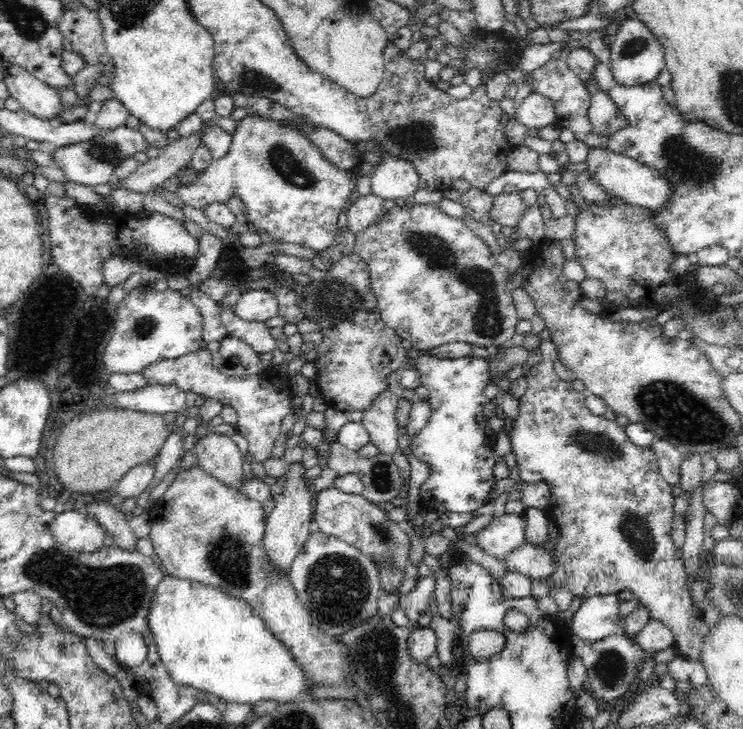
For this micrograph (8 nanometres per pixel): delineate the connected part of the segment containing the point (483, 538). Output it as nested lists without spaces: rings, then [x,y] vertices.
[[[524,512],[514,514],[505,513],[502,514],[502,516],[494,517],[490,523],[478,533],[477,537],[472,538],[478,540],[477,546],[483,551],[486,551],[488,555],[492,555],[502,561],[508,554],[527,544],[526,533],[524,532],[526,532]]]

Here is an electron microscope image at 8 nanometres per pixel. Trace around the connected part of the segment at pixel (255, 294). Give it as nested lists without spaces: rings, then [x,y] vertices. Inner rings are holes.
[[[254,286],[246,287],[244,294],[241,294],[237,300],[234,311],[240,319],[254,323],[256,321],[268,320],[274,318],[277,312],[276,298],[268,291],[261,291]]]

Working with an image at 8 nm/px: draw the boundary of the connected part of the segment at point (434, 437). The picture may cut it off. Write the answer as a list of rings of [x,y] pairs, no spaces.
[[[421,352],[415,360],[415,367],[420,372],[421,384],[429,390],[427,401],[431,406],[431,415],[424,428],[416,434],[411,444],[411,452],[422,462],[431,466],[430,476],[419,486],[422,500],[434,502],[440,513],[444,512],[474,512],[485,510],[490,498],[490,492],[494,490],[494,483],[499,482],[493,473],[496,458],[494,451],[486,435],[486,420],[484,419],[484,404],[490,400],[484,395],[484,388],[491,382],[488,374],[488,358],[460,357],[455,359],[438,359],[430,352]]]

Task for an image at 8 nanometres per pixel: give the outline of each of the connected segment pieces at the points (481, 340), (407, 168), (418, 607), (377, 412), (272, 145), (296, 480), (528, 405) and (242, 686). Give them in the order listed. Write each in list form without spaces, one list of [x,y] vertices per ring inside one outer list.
[[[415,204],[412,208],[395,206],[384,216],[382,222],[379,222],[379,220],[373,221],[368,228],[364,229],[364,232],[358,232],[358,238],[355,238],[354,252],[361,256],[367,264],[371,288],[374,289],[381,318],[392,330],[397,331],[402,339],[409,340],[412,343],[412,347],[416,350],[432,350],[438,346],[450,343],[466,343],[492,350],[509,344],[508,342],[514,336],[516,324],[521,318],[517,313],[515,302],[511,295],[511,285],[506,280],[502,266],[497,262],[496,254],[488,249],[486,241],[478,237],[474,231],[462,223],[462,219],[447,216],[436,205]]]
[[[384,154],[371,176],[372,193],[385,200],[408,200],[420,188],[420,176],[407,157]]]
[[[426,576],[426,578],[419,578],[416,587],[412,589],[409,594],[400,596],[401,610],[409,619],[410,625],[418,625],[417,621],[425,614],[431,601],[434,600],[435,578],[433,576]]]
[[[389,388],[382,390],[370,408],[364,408],[361,420],[369,432],[369,439],[382,454],[388,456],[398,450],[398,423],[396,423],[396,410],[398,410],[399,396],[392,393]]]
[[[250,115],[238,121],[238,126],[232,133],[232,146],[222,158],[214,159],[192,182],[174,187],[173,190],[184,205],[195,209],[204,209],[216,202],[228,203],[231,197],[238,197],[246,205],[247,222],[266,230],[271,240],[300,244],[320,252],[334,242],[339,214],[353,197],[353,193],[357,192],[356,177],[352,171],[340,170],[332,162],[328,162],[322,151],[299,130],[299,126]]]
[[[292,463],[286,470],[288,482],[286,490],[282,494],[275,494],[275,500],[268,508],[267,526],[264,531],[264,546],[267,548],[268,558],[271,558],[272,565],[283,570],[288,576],[291,574],[291,567],[294,559],[302,551],[308,536],[314,528],[312,500],[310,488],[304,480],[304,468],[302,464]]]
[[[551,340],[542,341],[539,349],[541,350],[541,360],[537,365],[526,368],[523,372],[524,378],[527,380],[526,394],[520,400],[520,416],[514,422],[514,430],[510,434],[510,442],[512,442],[511,450],[516,454],[516,462],[520,464],[520,480],[524,483],[532,484],[533,482],[544,481],[550,485],[550,512],[560,528],[560,538],[556,540],[556,546],[552,550],[552,559],[556,568],[552,570],[552,574],[548,576],[549,593],[559,588],[567,588],[573,595],[573,598],[582,598],[585,601],[587,598],[596,595],[612,594],[628,590],[634,593],[635,600],[649,612],[652,620],[660,620],[667,628],[670,628],[674,637],[674,647],[680,655],[690,660],[700,661],[701,638],[705,636],[708,630],[708,624],[703,620],[703,609],[694,606],[692,600],[692,588],[695,582],[691,580],[686,573],[684,560],[681,558],[681,550],[676,548],[676,544],[672,541],[670,530],[672,530],[673,521],[673,504],[674,497],[672,496],[672,486],[668,484],[659,469],[659,462],[651,447],[644,448],[636,446],[625,433],[625,426],[620,425],[616,421],[604,418],[604,416],[596,416],[586,408],[585,392],[576,391],[572,387],[571,382],[560,379],[554,371],[554,362],[557,359],[557,350]]]
[[[165,575],[156,587],[148,612],[148,624],[153,634],[159,657],[170,677],[178,685],[214,694],[226,702],[256,704],[260,700],[294,702],[312,686],[295,656],[270,632],[244,600],[233,598],[216,587],[208,587],[190,580]]]

